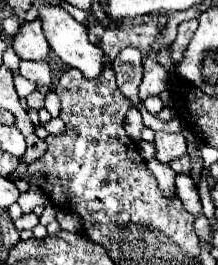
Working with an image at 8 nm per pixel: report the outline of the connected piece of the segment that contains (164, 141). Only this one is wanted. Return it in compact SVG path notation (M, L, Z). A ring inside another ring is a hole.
M155 132L155 146L157 146L157 160L163 164L171 162L173 158L179 158L187 154L185 136L181 132Z

